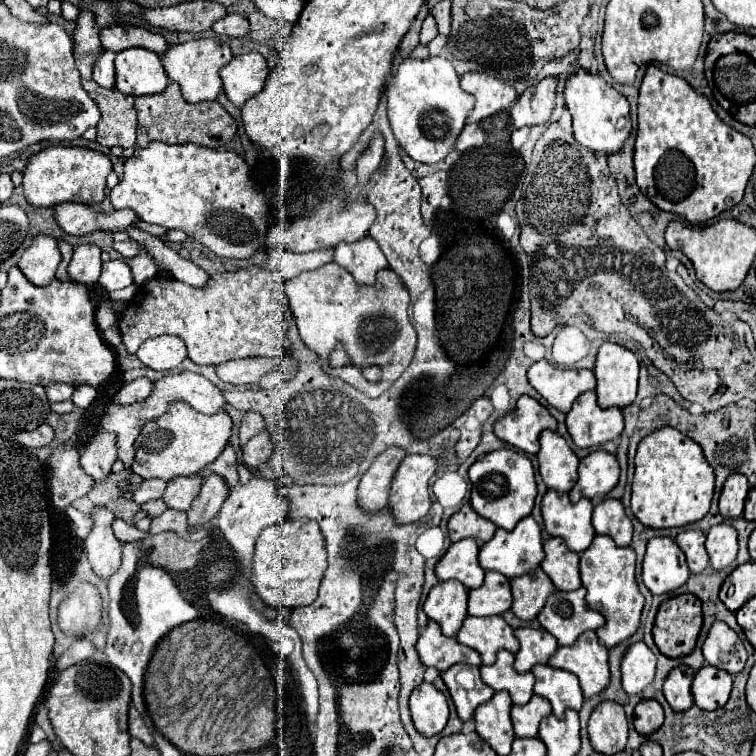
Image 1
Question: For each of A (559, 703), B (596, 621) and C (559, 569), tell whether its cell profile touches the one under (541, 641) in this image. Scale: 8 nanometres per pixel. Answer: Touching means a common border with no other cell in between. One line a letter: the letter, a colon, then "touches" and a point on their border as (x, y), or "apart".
A: touches (538, 663)
B: touches (551, 634)
C: apart

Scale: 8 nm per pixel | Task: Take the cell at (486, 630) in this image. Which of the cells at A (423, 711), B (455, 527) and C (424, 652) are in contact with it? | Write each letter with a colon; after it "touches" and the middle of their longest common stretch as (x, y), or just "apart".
A: apart
B: apart
C: touches (469, 647)

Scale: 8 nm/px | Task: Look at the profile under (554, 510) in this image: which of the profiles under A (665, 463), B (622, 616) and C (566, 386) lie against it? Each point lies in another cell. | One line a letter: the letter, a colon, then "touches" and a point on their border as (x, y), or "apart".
A: apart
B: touches (589, 544)
C: apart

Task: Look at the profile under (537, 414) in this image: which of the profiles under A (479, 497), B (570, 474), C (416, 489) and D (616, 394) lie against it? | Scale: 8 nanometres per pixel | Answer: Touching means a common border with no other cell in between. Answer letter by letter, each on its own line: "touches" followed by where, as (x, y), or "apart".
A: touches (518, 449)
B: touches (539, 436)
C: apart
D: apart

